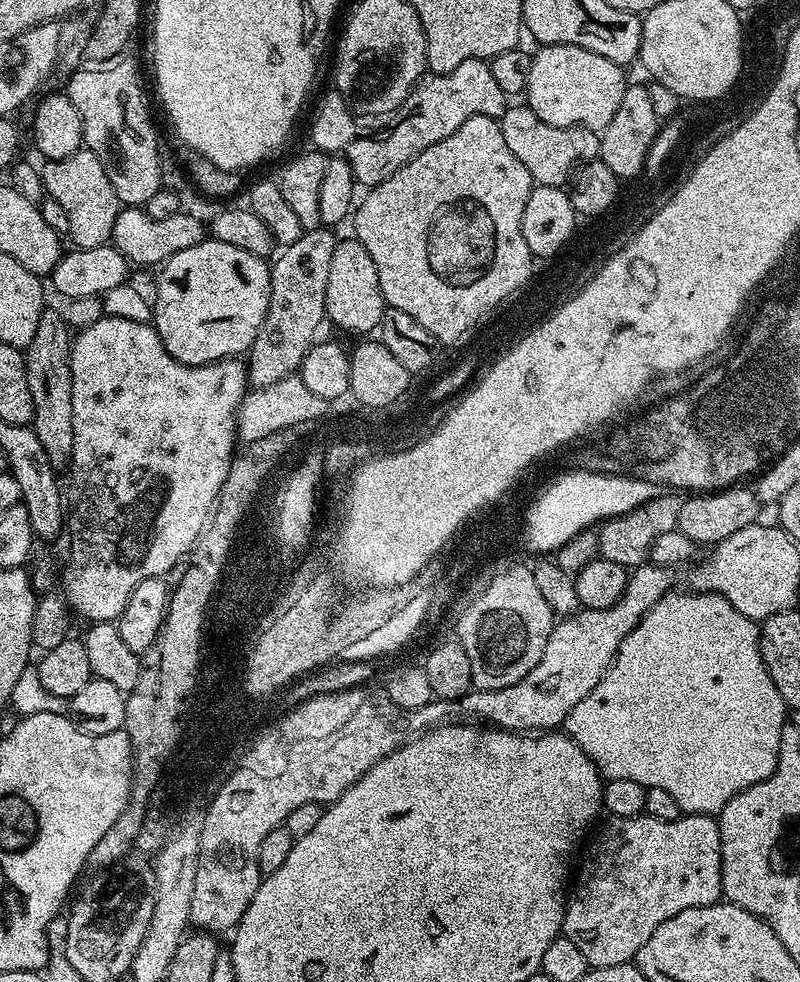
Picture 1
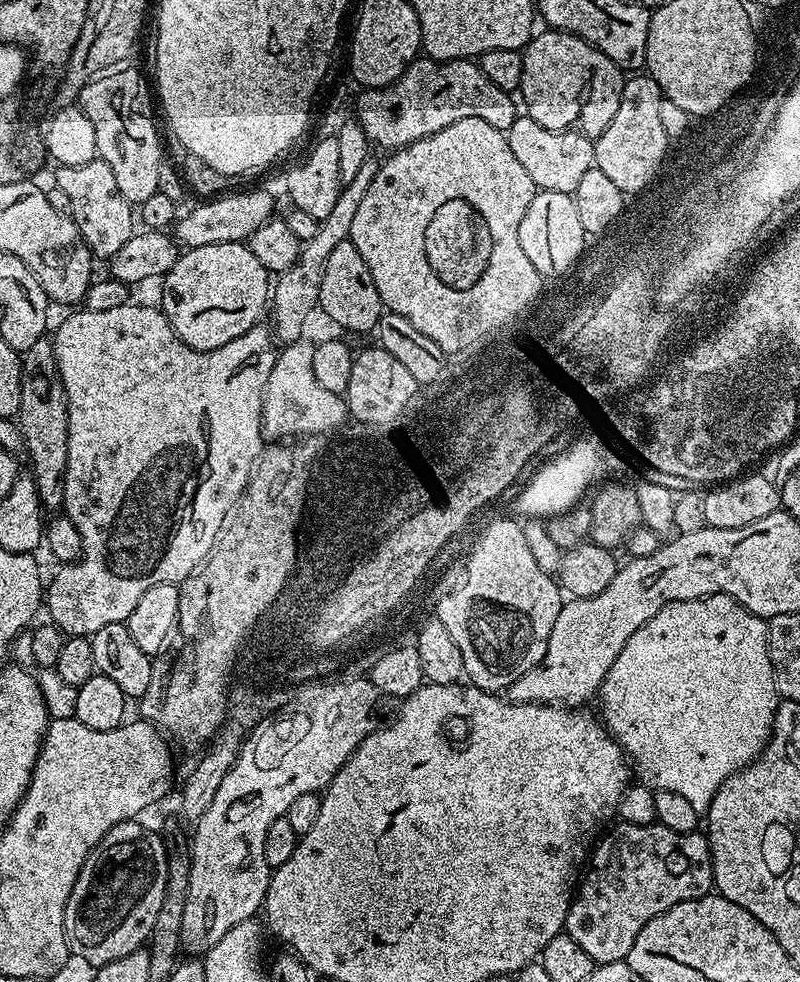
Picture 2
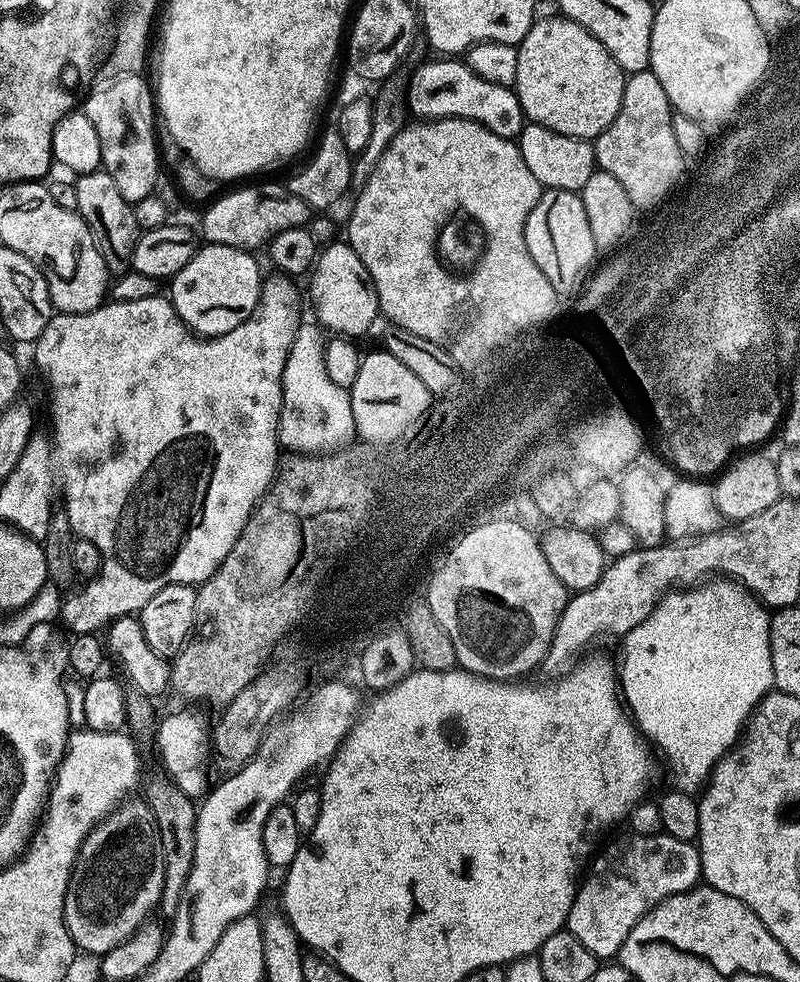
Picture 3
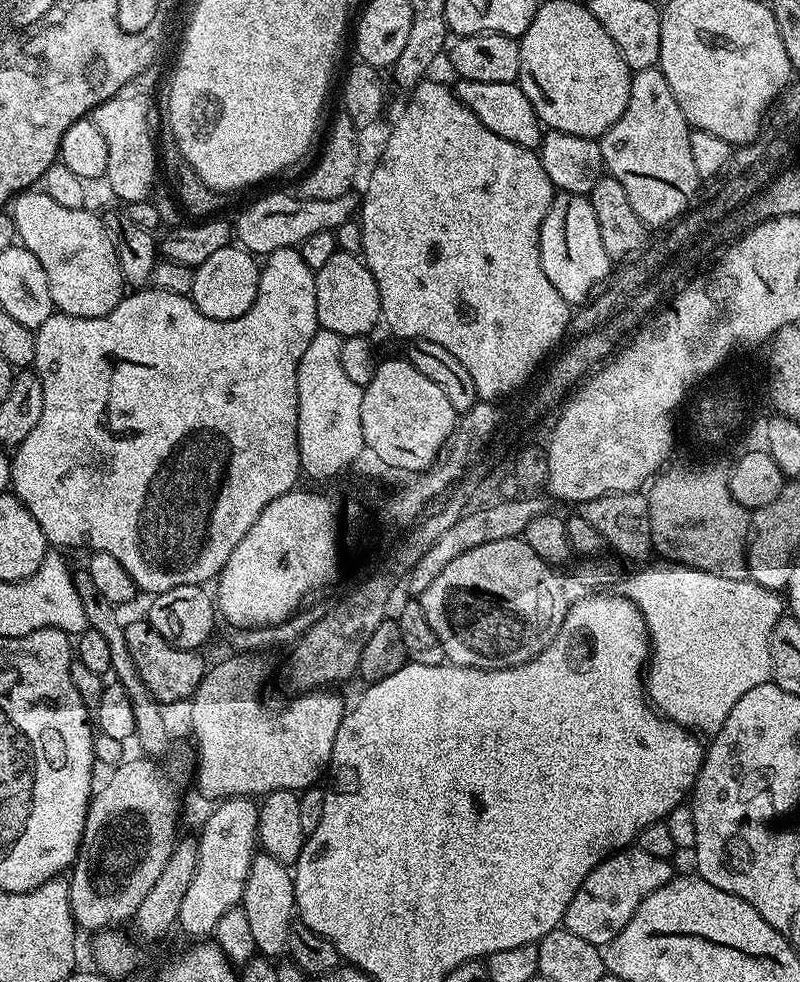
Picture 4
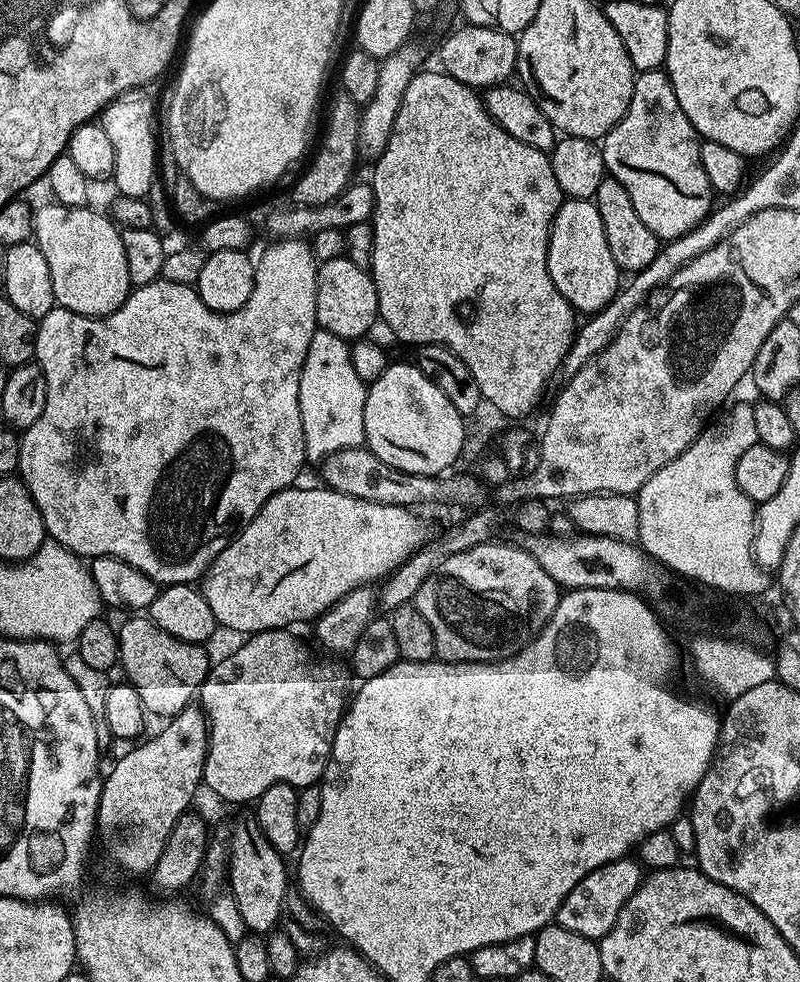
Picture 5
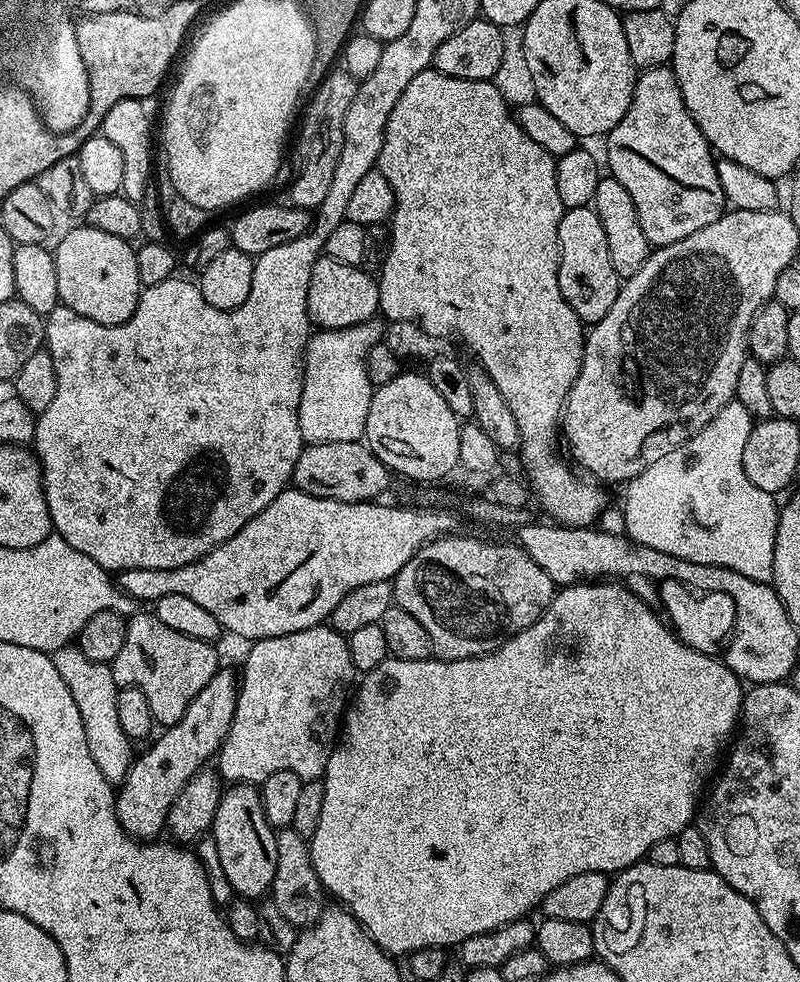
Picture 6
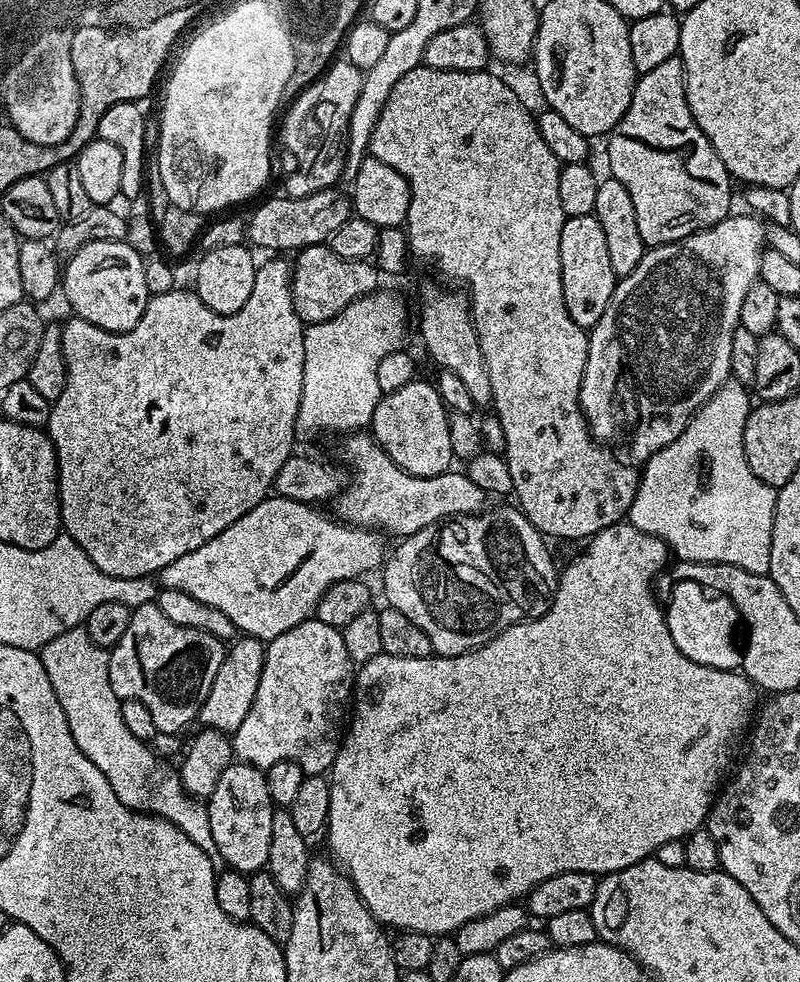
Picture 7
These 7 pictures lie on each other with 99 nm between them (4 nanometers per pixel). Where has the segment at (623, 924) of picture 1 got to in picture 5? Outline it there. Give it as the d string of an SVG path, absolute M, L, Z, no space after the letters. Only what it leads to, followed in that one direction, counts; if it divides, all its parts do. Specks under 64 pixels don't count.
M625 858L601 864L598 870L586 874L586 878L577 880L576 885L568 889L566 898L554 913L555 923L566 926L566 930L574 930L574 934L582 934L599 942L611 930L622 906L641 879L642 868L635 859Z

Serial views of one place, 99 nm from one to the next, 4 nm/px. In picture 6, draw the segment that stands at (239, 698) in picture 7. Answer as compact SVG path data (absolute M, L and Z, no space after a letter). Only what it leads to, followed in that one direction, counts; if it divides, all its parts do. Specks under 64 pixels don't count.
M217 667L214 678L198 690L194 702L186 706L186 714L182 714L179 722L167 725L161 731L164 733L160 737L157 735L147 745L149 748L133 759L127 778L115 793L116 817L129 836L141 842L152 842L159 837L156 836L159 832L165 831L170 806L174 798L178 798L182 786L186 786L186 782L190 782L190 778L224 745L234 718L237 691L237 673L235 676L228 668Z

